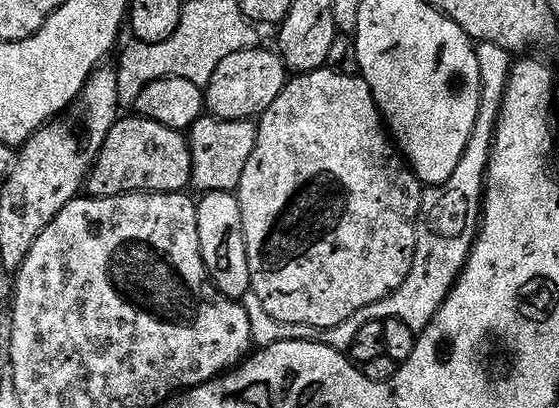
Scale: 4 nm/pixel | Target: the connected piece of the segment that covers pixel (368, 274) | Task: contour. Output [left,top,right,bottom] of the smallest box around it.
[235,68,423,330]

